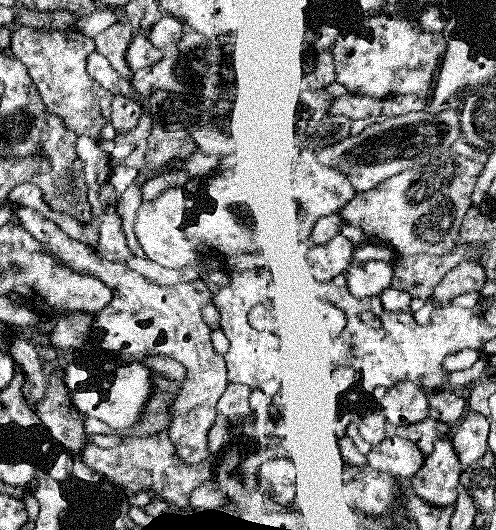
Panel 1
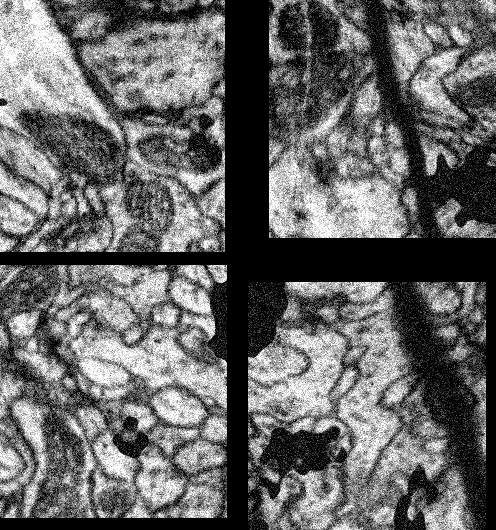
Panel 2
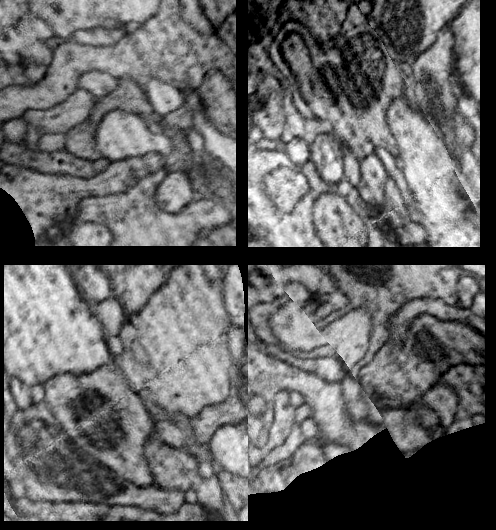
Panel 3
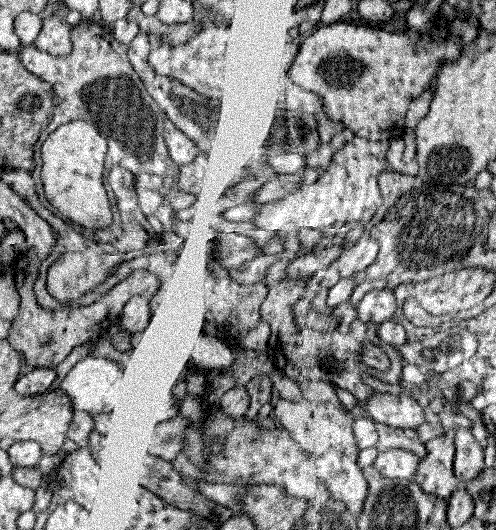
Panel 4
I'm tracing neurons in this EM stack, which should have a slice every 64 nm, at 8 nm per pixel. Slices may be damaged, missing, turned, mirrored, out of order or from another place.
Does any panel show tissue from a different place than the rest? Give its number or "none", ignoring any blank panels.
none

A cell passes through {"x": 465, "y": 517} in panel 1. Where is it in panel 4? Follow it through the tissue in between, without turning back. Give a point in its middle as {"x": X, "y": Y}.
{"x": 460, "y": 510}

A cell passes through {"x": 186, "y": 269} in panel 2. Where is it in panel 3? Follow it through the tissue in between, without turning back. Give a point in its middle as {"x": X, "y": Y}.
{"x": 351, "y": 172}

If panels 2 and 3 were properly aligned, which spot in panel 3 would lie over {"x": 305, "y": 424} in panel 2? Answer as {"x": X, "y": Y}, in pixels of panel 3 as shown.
{"x": 35, "y": 27}

